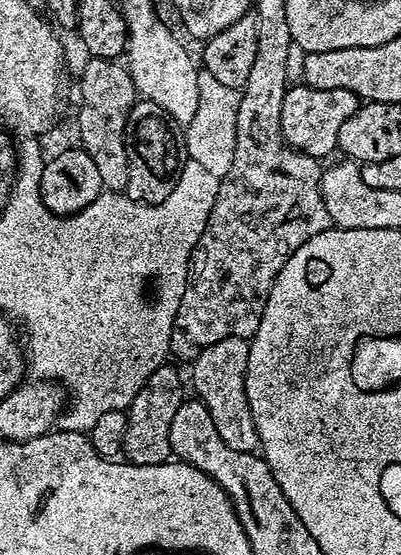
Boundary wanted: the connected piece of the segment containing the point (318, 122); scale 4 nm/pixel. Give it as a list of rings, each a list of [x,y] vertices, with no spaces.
[[[305,83],[291,84],[284,95],[280,111],[282,137],[287,145],[310,157],[325,159],[338,149],[338,136],[344,119],[356,115],[360,99],[352,91],[343,89],[313,89]]]

